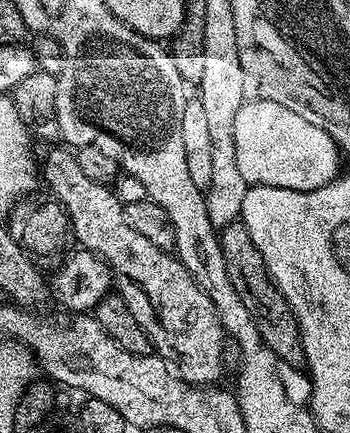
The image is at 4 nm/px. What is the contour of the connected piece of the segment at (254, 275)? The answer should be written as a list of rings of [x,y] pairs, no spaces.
[[[235,219],[231,224],[221,228],[218,238],[225,258],[225,266],[229,270],[229,282],[233,282],[233,290],[237,290],[241,302],[245,302],[245,308],[255,320],[265,346],[285,362],[296,366],[302,365],[303,345],[299,342],[299,328],[291,312],[291,305],[283,298],[276,283],[271,282],[272,273],[265,266],[257,246],[253,246],[253,238],[249,238],[249,230],[245,230],[242,220]]]

